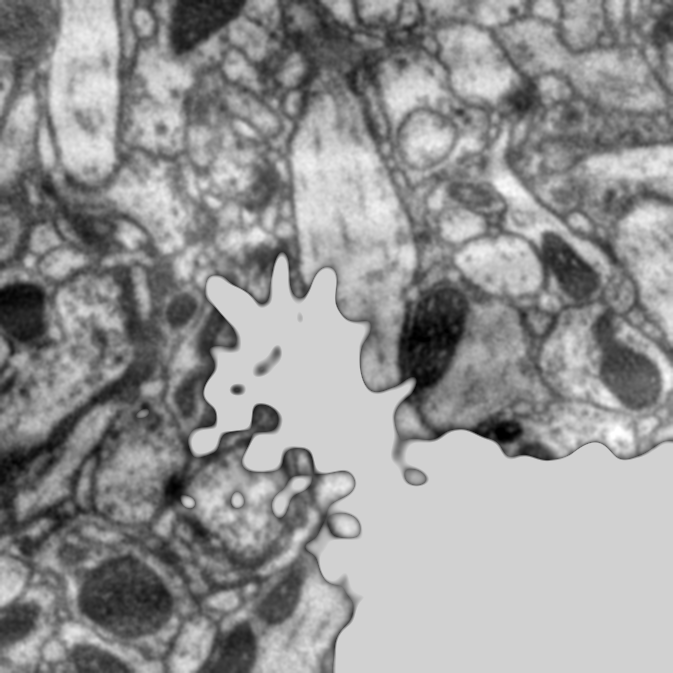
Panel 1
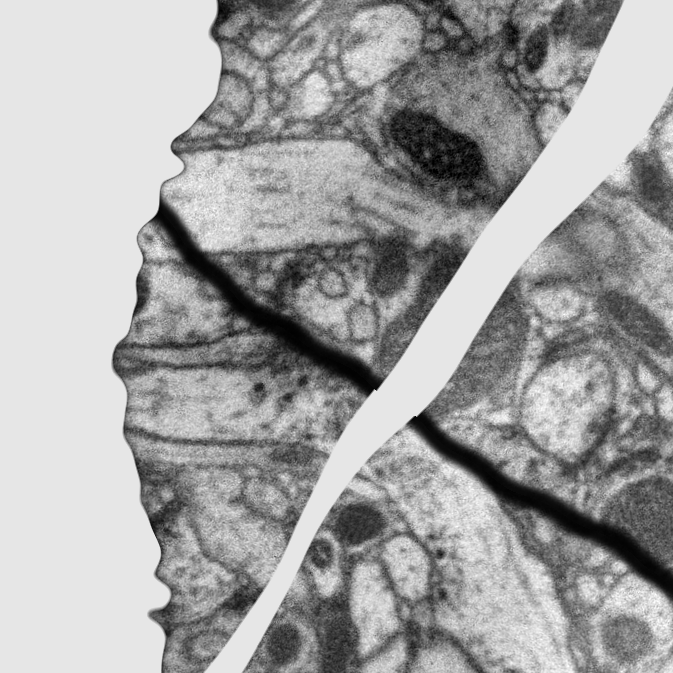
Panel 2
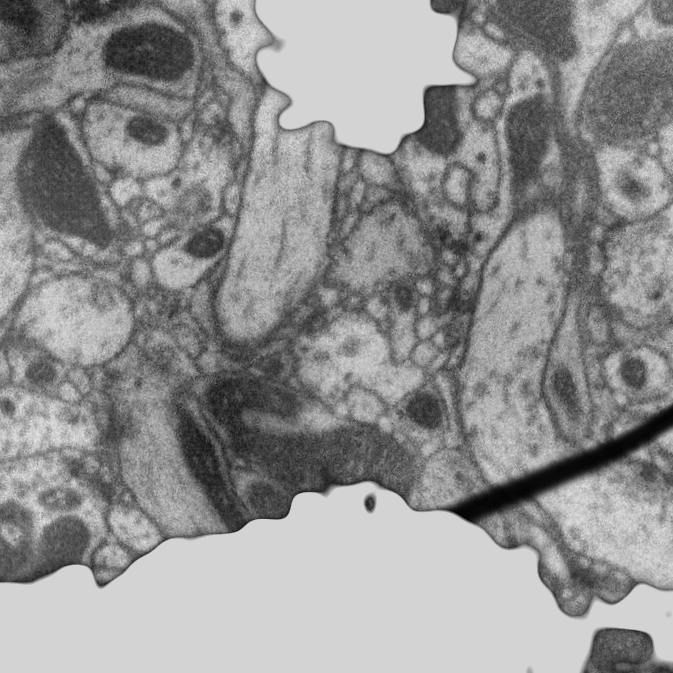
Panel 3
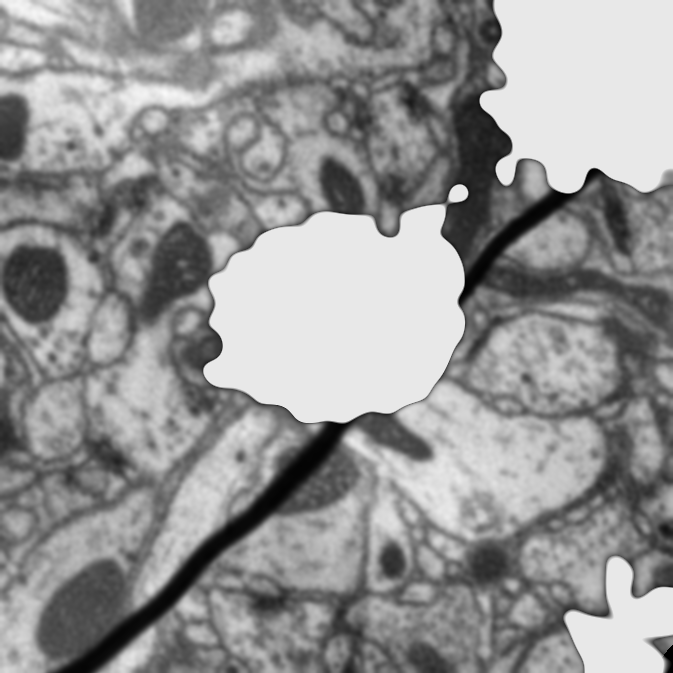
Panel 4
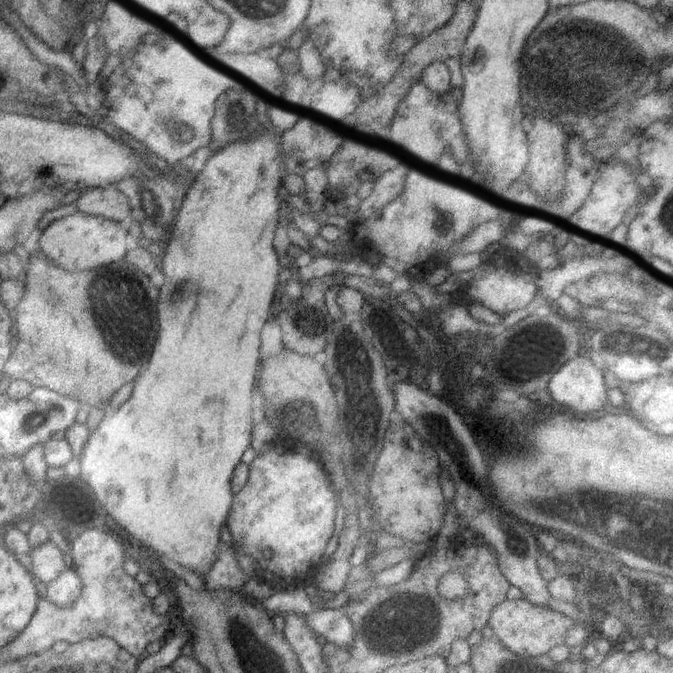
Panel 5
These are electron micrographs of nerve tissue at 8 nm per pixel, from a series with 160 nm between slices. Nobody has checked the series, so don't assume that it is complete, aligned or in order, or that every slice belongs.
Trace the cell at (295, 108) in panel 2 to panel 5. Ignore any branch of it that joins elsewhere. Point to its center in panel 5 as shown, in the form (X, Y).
(109, 202)

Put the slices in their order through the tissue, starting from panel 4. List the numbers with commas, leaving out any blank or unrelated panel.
4, 5, 1, 2, 3

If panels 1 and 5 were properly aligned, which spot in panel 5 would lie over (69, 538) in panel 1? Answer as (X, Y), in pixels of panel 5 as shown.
(462, 571)

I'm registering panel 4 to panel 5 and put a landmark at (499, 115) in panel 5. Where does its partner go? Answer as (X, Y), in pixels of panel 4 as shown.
(207, 68)

